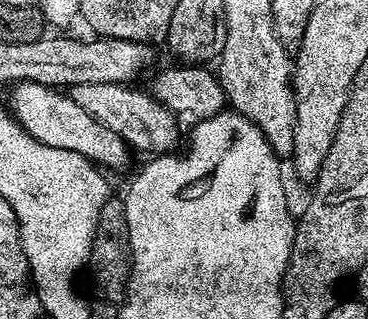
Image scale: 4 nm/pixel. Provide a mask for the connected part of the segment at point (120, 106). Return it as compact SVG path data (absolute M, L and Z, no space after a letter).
M91 83L90 85L75 85L68 90L68 95L75 103L79 103L79 107L83 107L83 111L87 111L87 115L95 115L95 119L99 119L99 123L103 123L103 127L111 127L111 131L115 131L117 135L122 137L124 141L134 150L142 149L143 152L149 153L145 155L169 155L178 148L177 144L182 144L183 133L181 137L181 129L177 126L179 121L178 114L173 110L161 105L153 98L152 92L141 89L133 89L130 84L112 85L111 83Z

